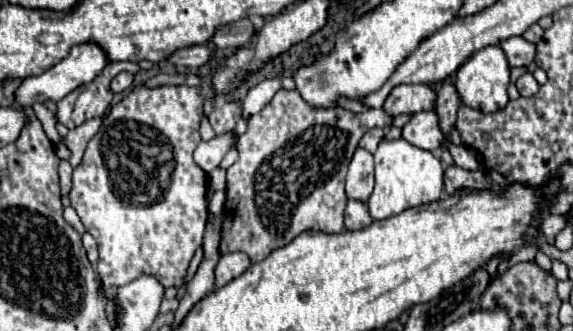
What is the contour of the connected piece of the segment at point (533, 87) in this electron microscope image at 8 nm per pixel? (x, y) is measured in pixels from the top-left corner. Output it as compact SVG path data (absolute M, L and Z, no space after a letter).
M523 74L519 80L517 80L517 90L521 96L533 96L537 90L539 90L539 84L537 80L533 78L533 74Z

